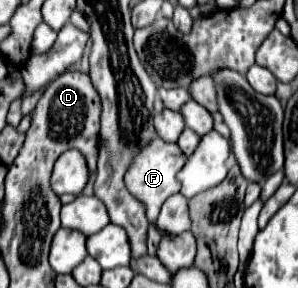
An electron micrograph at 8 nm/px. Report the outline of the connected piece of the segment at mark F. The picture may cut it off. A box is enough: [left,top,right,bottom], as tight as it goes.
[125,137,187,223]

